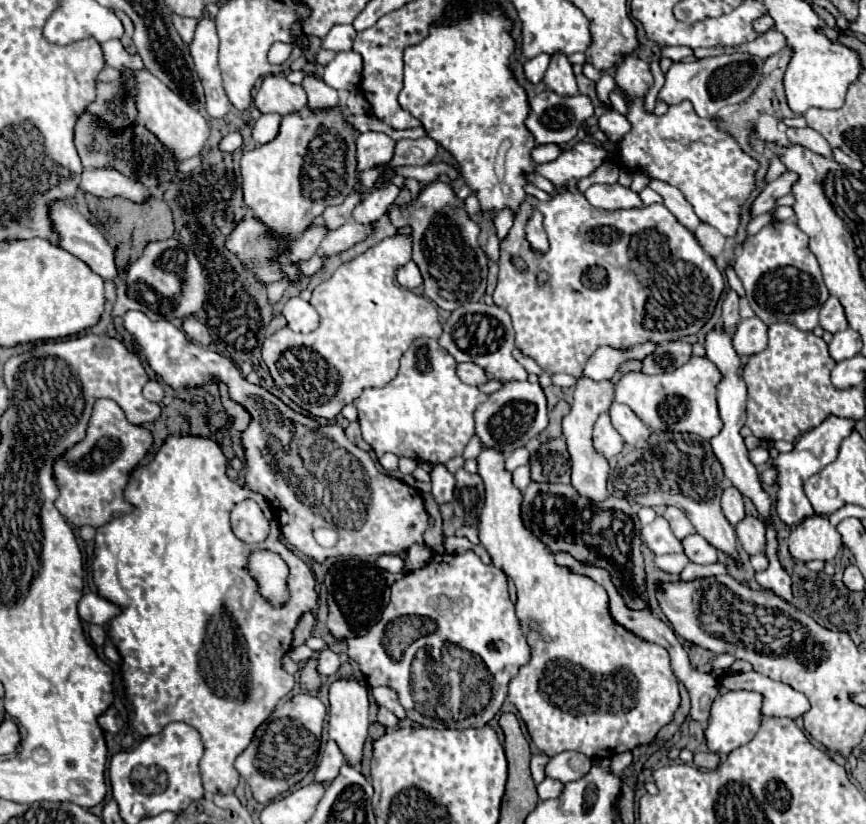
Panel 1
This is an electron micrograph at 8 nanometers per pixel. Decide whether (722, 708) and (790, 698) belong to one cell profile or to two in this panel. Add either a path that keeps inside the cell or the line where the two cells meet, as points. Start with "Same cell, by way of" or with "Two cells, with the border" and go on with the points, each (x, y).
Two cells, with the border (721, 690), (750, 690), (759, 692), (760, 695), (763, 695), (762, 715)

